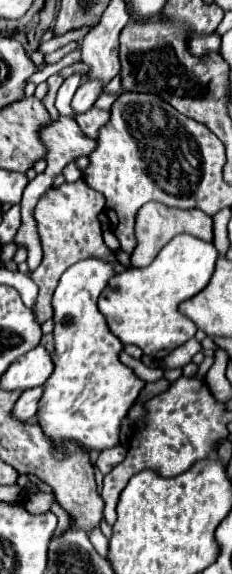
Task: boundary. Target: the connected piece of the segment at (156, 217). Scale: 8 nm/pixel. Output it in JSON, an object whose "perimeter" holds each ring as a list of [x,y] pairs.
{"perimeter":[[[146,203],[140,207],[136,213],[136,247],[130,255],[130,265],[132,267],[148,267],[158,251],[176,235],[188,233],[194,235],[202,241],[212,241],[212,219],[198,211],[198,209],[178,209],[178,207],[168,207],[164,203]]]}

